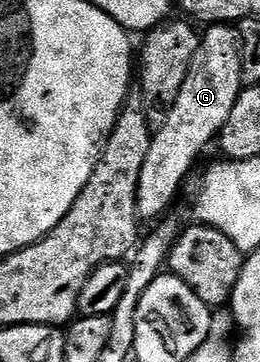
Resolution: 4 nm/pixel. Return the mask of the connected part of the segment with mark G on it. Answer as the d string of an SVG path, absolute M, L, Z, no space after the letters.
M227 24L208 25L202 31L193 64L189 64L185 84L167 111L162 126L154 131L149 156L145 156L137 192L140 219L159 220L166 215L163 213L174 204L195 161L206 152L207 145L210 142L212 145L222 134L225 120L229 120L229 112L233 112L244 85L243 52L238 33Z

